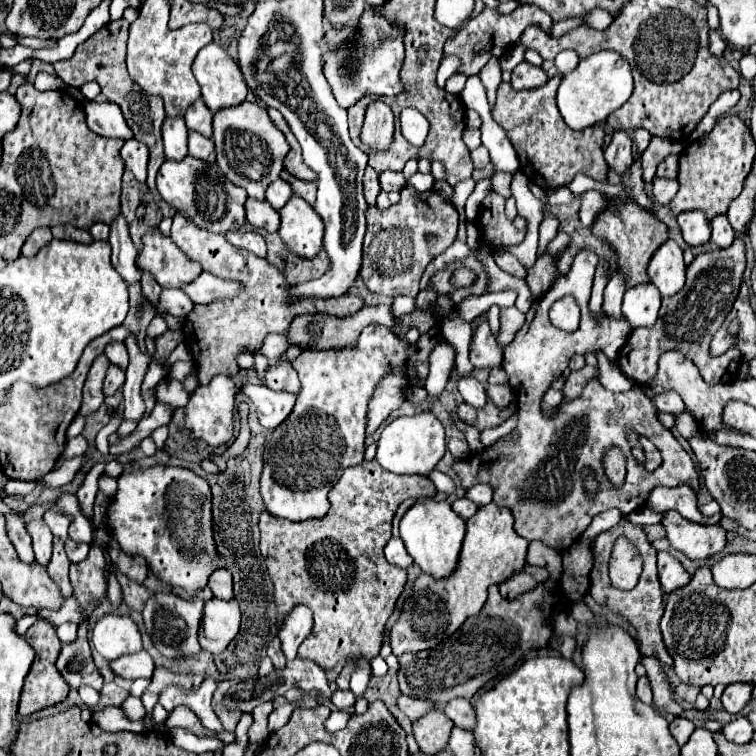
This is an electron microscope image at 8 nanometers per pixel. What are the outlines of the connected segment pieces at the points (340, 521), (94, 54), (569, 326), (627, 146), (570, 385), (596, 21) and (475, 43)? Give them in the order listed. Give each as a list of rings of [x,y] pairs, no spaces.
[[[372,459],[344,469],[340,481],[328,493],[330,509],[322,519],[292,523],[274,517],[268,511],[260,513],[260,551],[274,583],[276,627],[280,629],[280,619],[286,617],[296,605],[310,607],[314,615],[312,633],[302,641],[298,649],[300,659],[312,659],[320,667],[332,669],[340,661],[352,663],[356,661],[356,657],[372,659],[380,653],[386,633],[386,621],[394,613],[396,601],[406,585],[406,571],[390,565],[384,559],[384,545],[392,537],[392,517],[404,499],[426,499],[434,497],[434,493],[436,489],[428,481],[428,477],[388,473],[376,459]]]
[[[126,19],[110,21],[108,25],[98,29],[90,39],[86,39],[82,45],[78,45],[76,53],[70,59],[54,63],[54,71],[70,87],[80,87],[88,81],[96,81],[100,85],[102,93],[108,97],[108,101],[116,103],[122,109],[122,115],[124,115],[126,123],[130,125],[134,137],[138,141],[142,141],[144,145],[148,145],[148,149],[150,149],[148,185],[154,185],[156,173],[158,173],[160,165],[166,161],[164,151],[162,151],[162,135],[160,135],[160,127],[162,127],[162,121],[166,117],[164,103],[156,95],[146,95],[128,75],[126,63],[124,63],[126,41],[128,41],[128,21]]]
[[[566,295],[556,301],[551,310],[555,310],[555,326],[568,333],[574,333],[580,323],[580,309],[574,297]]]
[[[616,129],[612,135],[610,145],[604,149],[606,163],[616,169],[618,173],[624,173],[628,165],[632,165],[632,139],[624,129]]]
[[[588,365],[584,369],[576,371],[576,373],[570,373],[570,377],[568,377],[568,381],[566,381],[564,389],[562,389],[566,399],[570,401],[570,399],[578,397],[582,393],[582,387],[586,385],[586,381],[594,379],[594,377],[598,377],[598,369],[596,367],[588,367]]]
[[[594,7],[590,13],[586,13],[586,15],[580,17],[580,19],[586,23],[586,27],[592,27],[592,29],[596,29],[596,31],[604,31],[604,29],[612,23],[614,15],[608,13],[606,9],[602,9],[602,7]]]
[[[520,5],[512,15],[500,15],[496,9],[486,7],[484,13],[470,19],[454,37],[450,37],[444,43],[444,55],[458,55],[458,59],[460,59],[458,73],[462,73],[466,77],[476,75],[488,63],[488,59],[492,57],[492,49],[496,45],[498,45],[498,49],[502,47],[506,51],[508,47],[518,43],[518,37],[526,29],[526,19],[528,19],[528,25],[530,25],[530,19],[532,19],[532,25],[538,25],[544,33],[550,33],[550,29],[552,29],[552,19],[542,9],[536,9],[534,5]]]

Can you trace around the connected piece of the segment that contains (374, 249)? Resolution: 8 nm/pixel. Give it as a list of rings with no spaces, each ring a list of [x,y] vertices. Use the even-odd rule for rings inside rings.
[[[404,187],[398,205],[392,205],[384,211],[378,207],[368,207],[366,227],[364,261],[360,271],[366,287],[380,295],[416,297],[420,291],[420,277],[428,263],[446,251],[456,239],[458,213],[454,205],[442,199],[434,189],[416,193],[414,189]],[[428,235],[434,235],[436,241],[428,241]]]

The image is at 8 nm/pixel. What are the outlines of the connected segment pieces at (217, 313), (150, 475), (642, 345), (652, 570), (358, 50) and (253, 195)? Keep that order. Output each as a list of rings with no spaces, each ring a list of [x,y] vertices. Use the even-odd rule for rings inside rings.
[[[176,213],[172,223],[172,241],[192,259],[202,265],[204,271],[222,277],[234,279],[240,283],[240,293],[232,299],[218,299],[208,305],[194,305],[194,309],[186,315],[182,323],[184,343],[190,347],[192,359],[198,369],[200,385],[208,383],[214,375],[230,375],[234,377],[240,369],[236,367],[236,355],[244,353],[248,347],[258,349],[262,339],[270,333],[284,333],[288,329],[292,317],[298,313],[326,313],[336,317],[346,317],[364,307],[364,299],[358,295],[344,297],[290,297],[290,283],[284,275],[266,259],[256,257],[244,249],[238,249],[226,241],[224,235],[208,233],[192,225],[184,215]]]
[[[126,465],[124,473],[118,477],[118,495],[108,507],[108,529],[112,529],[120,547],[128,555],[142,555],[148,567],[162,581],[174,587],[184,587],[190,593],[202,589],[220,561],[212,539],[212,509],[210,509],[212,495],[208,481],[182,467],[158,465],[146,471],[130,471],[130,467],[132,465]]]
[[[742,237],[734,239],[734,245],[714,253],[698,255],[686,271],[686,285],[672,297],[662,299],[660,315],[654,327],[636,327],[632,331],[632,339],[626,341],[624,349],[618,355],[618,365],[624,375],[640,385],[648,385],[656,375],[658,357],[664,351],[682,351],[694,365],[700,369],[700,375],[706,383],[732,383],[738,377],[740,369],[740,351],[726,351],[720,357],[710,357],[710,337],[720,329],[726,315],[730,313],[738,289],[742,285],[742,273],[746,267],[744,259],[744,241]]]
[[[622,519],[616,527],[600,533],[594,539],[592,555],[594,555],[594,569],[590,573],[590,593],[592,593],[592,597],[598,603],[608,605],[610,611],[622,615],[626,621],[630,621],[634,625],[634,629],[638,631],[638,645],[640,645],[640,651],[644,655],[658,657],[664,665],[672,667],[672,657],[668,655],[668,651],[664,647],[664,641],[662,641],[662,633],[660,633],[660,619],[662,619],[662,613],[664,613],[664,591],[662,591],[658,575],[656,575],[656,549],[648,543],[646,533],[642,531],[642,527],[640,525],[632,525],[630,521]],[[620,535],[628,537],[638,547],[638,551],[640,551],[640,555],[644,559],[642,577],[640,577],[638,585],[632,591],[616,591],[616,587],[610,583],[610,577],[608,577],[608,557],[612,553],[612,545],[614,545],[616,537],[620,537]]]
[[[366,7],[356,35],[348,39],[344,45],[340,45],[334,51],[326,53],[326,79],[332,87],[332,93],[340,107],[348,109],[360,101],[364,95],[398,95],[404,91],[404,85],[400,81],[400,67],[404,61],[404,28],[396,23],[384,23],[384,15],[376,13],[372,7]],[[390,35],[390,39],[384,39]]]
[[[244,101],[242,105],[220,109],[214,115],[214,135],[218,165],[224,175],[238,187],[246,189],[250,199],[264,199],[266,187],[278,179],[284,169],[284,157],[288,153],[288,141],[282,131],[270,123],[270,117],[264,107],[258,103]]]

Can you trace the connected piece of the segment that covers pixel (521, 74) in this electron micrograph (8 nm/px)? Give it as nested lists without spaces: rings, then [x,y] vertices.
[[[522,61],[520,65],[516,65],[512,69],[512,79],[510,79],[510,85],[512,89],[516,91],[522,91],[522,89],[534,89],[534,87],[540,87],[548,81],[546,73],[542,67],[534,67],[534,65],[528,65],[526,61]]]

